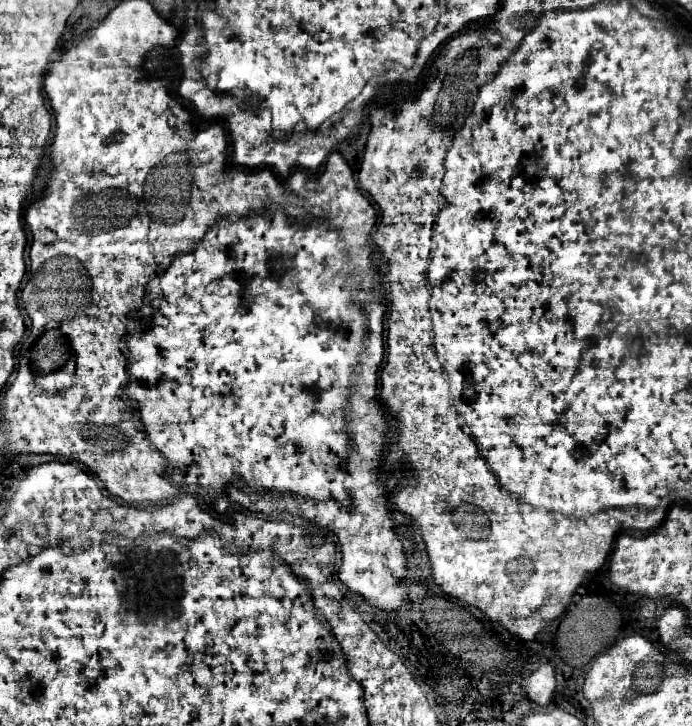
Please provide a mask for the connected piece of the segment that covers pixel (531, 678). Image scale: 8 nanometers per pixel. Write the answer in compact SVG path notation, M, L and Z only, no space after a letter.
M541 665L537 671L523 675L521 685L531 701L537 705L549 705L555 695L555 671L551 665Z

